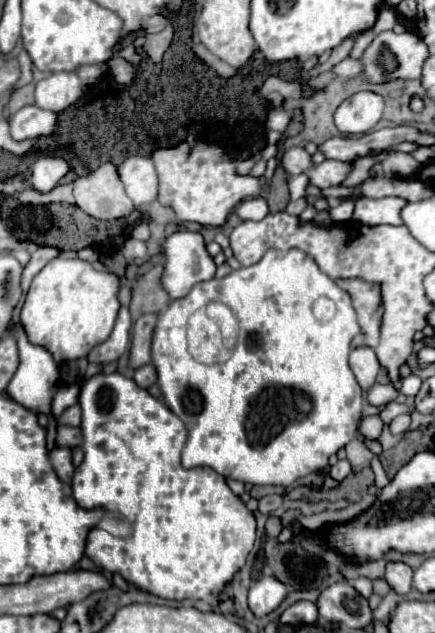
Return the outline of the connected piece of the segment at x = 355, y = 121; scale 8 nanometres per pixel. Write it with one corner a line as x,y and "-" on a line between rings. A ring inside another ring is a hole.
359,91
345,99
335,111
335,125
341,133
363,135
381,119
385,99
373,91

